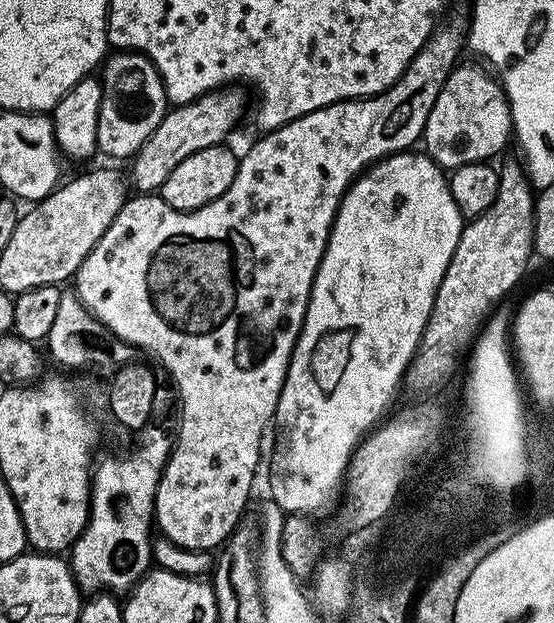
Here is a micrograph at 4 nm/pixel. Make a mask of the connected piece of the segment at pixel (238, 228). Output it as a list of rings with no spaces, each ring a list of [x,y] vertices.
[[[450,20],[445,24],[445,22],[439,23],[435,27],[434,33],[426,39],[426,44],[418,53],[414,55],[414,60],[406,68],[405,74],[402,75],[397,82],[393,84],[388,90],[384,90],[378,96],[363,96],[356,100],[341,100],[335,104],[329,104],[324,106],[320,110],[312,110],[312,114],[304,114],[300,118],[296,118],[292,122],[288,122],[284,126],[280,126],[274,132],[268,132],[262,135],[259,135],[257,138],[258,141],[247,150],[246,153],[241,153],[240,159],[238,161],[238,169],[236,170],[236,178],[232,178],[232,186],[228,186],[228,190],[224,190],[224,194],[220,194],[220,198],[216,198],[212,202],[208,202],[204,206],[200,206],[194,212],[181,212],[176,210],[172,206],[168,206],[168,202],[162,200],[161,195],[158,194],[134,194],[127,199],[126,204],[120,210],[119,214],[116,215],[115,221],[112,222],[108,230],[104,231],[104,236],[96,242],[95,248],[84,258],[84,262],[80,265],[79,270],[72,277],[72,288],[73,291],[77,292],[80,302],[89,310],[95,318],[103,326],[106,327],[108,332],[111,332],[116,340],[123,340],[124,343],[130,345],[131,349],[138,350],[138,348],[143,348],[150,356],[155,356],[156,359],[162,363],[162,368],[164,371],[170,375],[170,380],[174,383],[174,388],[178,391],[178,433],[173,433],[172,436],[172,447],[170,450],[170,456],[166,460],[166,465],[162,467],[162,477],[158,483],[158,489],[154,495],[154,519],[156,521],[156,528],[165,539],[176,542],[176,546],[181,548],[191,548],[197,552],[205,552],[207,550],[217,549],[219,546],[225,545],[226,541],[229,540],[230,535],[233,534],[234,529],[238,527],[240,521],[243,519],[244,513],[242,511],[246,508],[246,503],[250,500],[250,487],[254,484],[254,475],[258,472],[258,459],[262,456],[262,435],[266,432],[266,427],[271,427],[272,421],[274,419],[274,411],[278,405],[278,399],[282,393],[282,387],[286,381],[286,371],[290,365],[290,359],[294,353],[294,347],[298,341],[298,335],[302,329],[302,323],[306,317],[306,311],[308,310],[308,302],[310,301],[310,291],[314,285],[314,279],[316,278],[316,270],[320,266],[322,261],[322,255],[326,249],[326,243],[330,237],[330,231],[334,225],[334,219],[338,213],[338,207],[340,202],[344,198],[344,194],[350,188],[350,185],[370,167],[371,164],[377,164],[379,160],[386,159],[387,156],[394,155],[395,152],[404,152],[415,147],[414,143],[419,143],[422,140],[422,131],[426,129],[426,123],[428,122],[428,114],[432,114],[432,106],[436,102],[436,98],[440,94],[440,90],[444,86],[444,82],[450,77],[451,70],[459,63],[462,48],[464,52],[464,41],[468,36],[468,28],[465,23],[462,24],[458,20]]]

